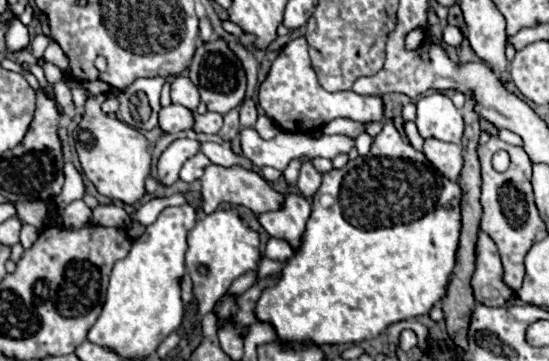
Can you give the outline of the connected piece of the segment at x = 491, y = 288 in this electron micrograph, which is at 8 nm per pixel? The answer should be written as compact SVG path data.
M484 232L478 234L478 244L476 244L476 270L472 276L472 290L474 298L484 304L484 306L506 306L510 300L516 300L516 292L504 284L504 268L500 262L500 254L492 238Z

